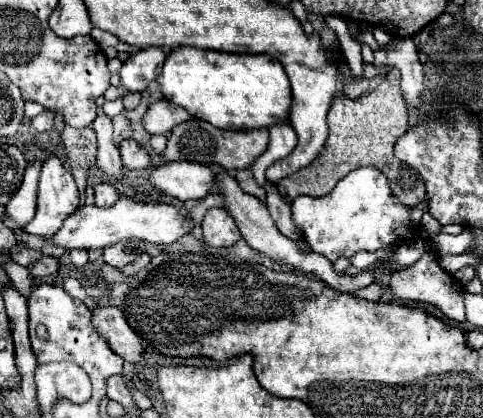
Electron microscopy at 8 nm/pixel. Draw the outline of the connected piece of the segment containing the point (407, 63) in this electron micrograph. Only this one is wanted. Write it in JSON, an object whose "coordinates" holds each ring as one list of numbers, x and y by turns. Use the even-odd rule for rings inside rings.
{"coordinates":[[397,39,389,49,375,51,375,67,397,67,401,71,401,93,407,105,423,105,423,65,413,39]]}

